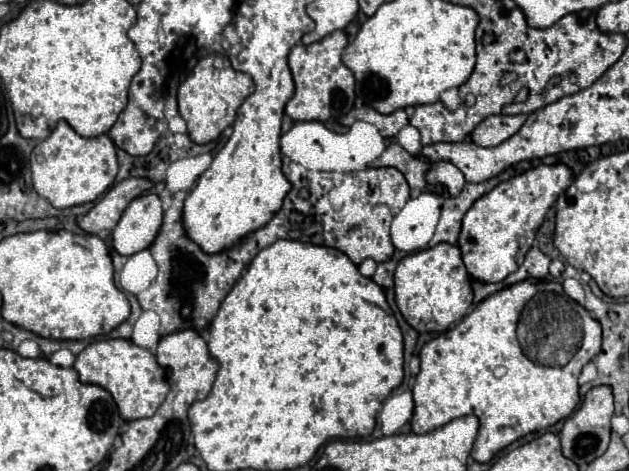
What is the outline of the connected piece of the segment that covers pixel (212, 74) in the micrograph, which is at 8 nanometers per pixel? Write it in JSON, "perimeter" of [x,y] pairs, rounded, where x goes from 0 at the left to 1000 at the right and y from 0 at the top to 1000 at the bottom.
{"perimeter":[[[331,117],[315,130],[305,155],[283,189],[283,231],[293,257],[299,261],[299,287],[308,304],[340,299],[359,270],[372,261],[375,236],[385,214],[404,193],[401,163],[366,142],[362,121]]]}

